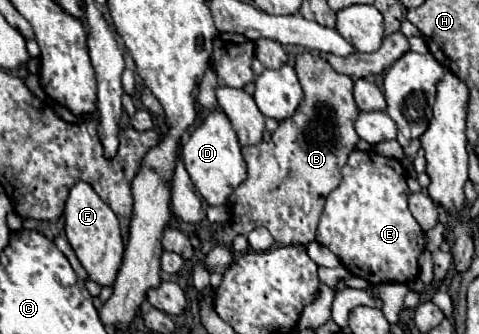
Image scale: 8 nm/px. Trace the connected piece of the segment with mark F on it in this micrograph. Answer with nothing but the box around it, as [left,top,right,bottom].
[65,182,123,286]

